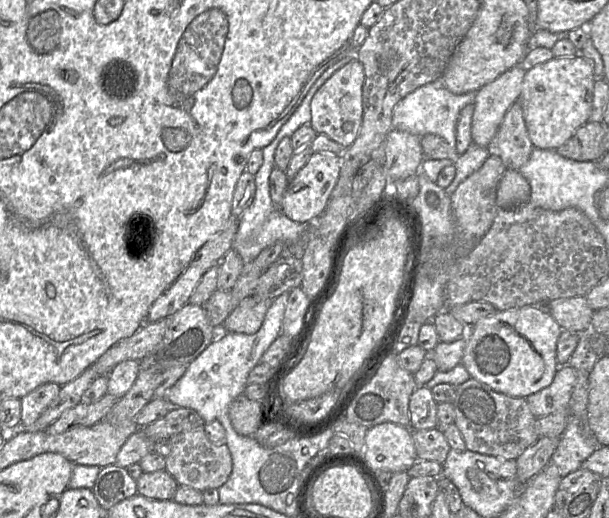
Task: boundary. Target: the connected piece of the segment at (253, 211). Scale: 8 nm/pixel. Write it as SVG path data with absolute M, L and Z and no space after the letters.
M354 48L340 57L330 65L321 76L311 86L300 106L295 110L291 117L283 124L273 141L262 149L263 163L255 176L255 195L251 204L238 219L238 230L235 235L232 249L234 249L242 258L244 263L251 263L260 252L275 242L283 242L288 252L292 254L302 254L305 250L305 238L309 232L313 231L312 224L302 224L290 220L280 209L276 208L271 200L269 177L275 166L275 150L281 140L285 137L291 137L292 134L301 126L311 122L311 101L318 89L340 68L347 63L358 60L358 49Z

